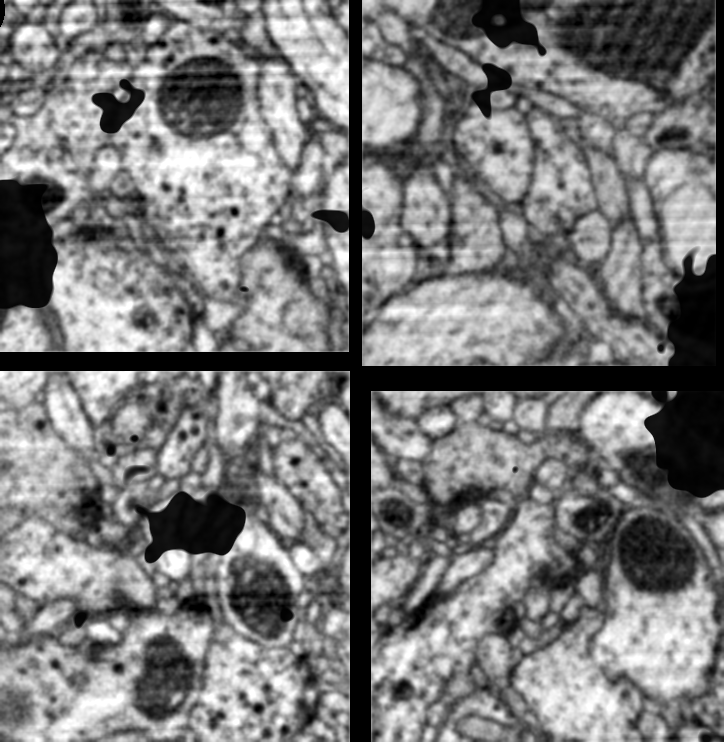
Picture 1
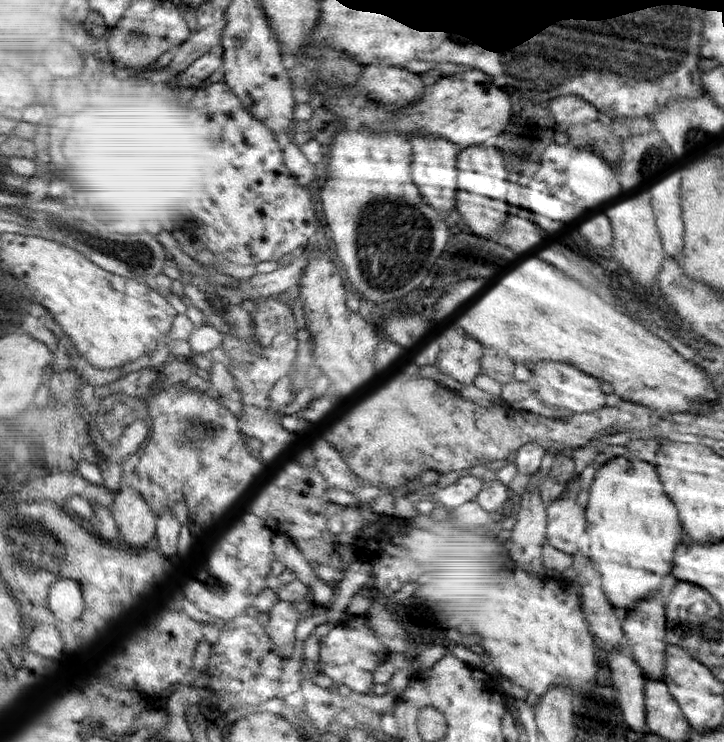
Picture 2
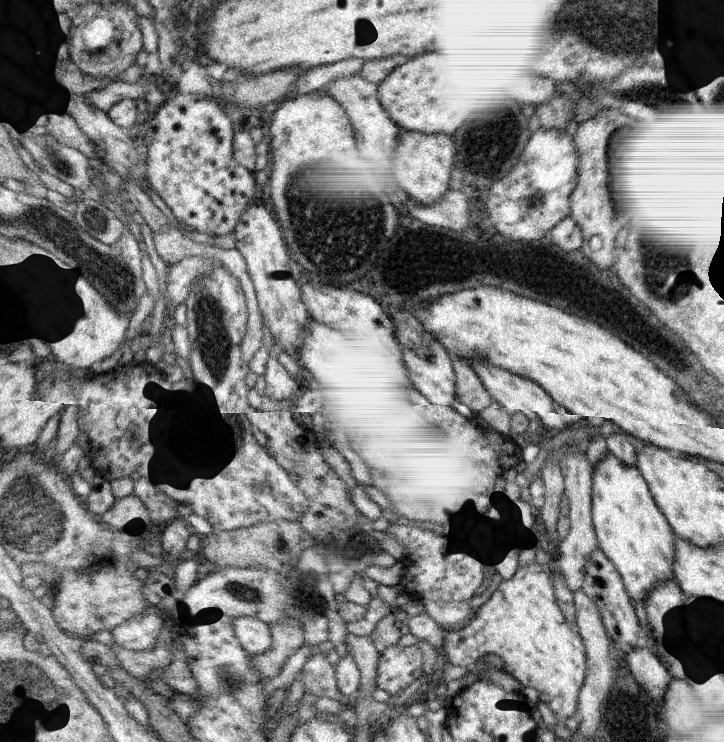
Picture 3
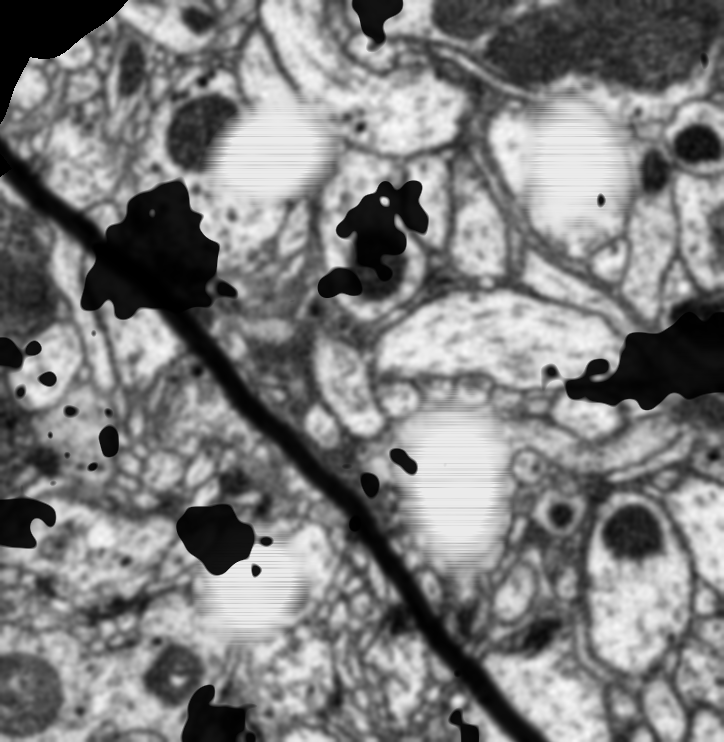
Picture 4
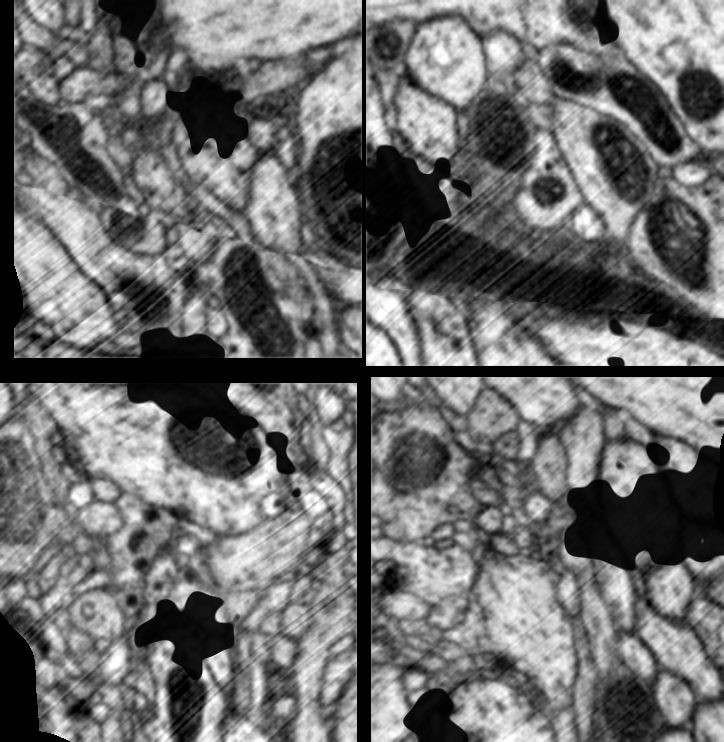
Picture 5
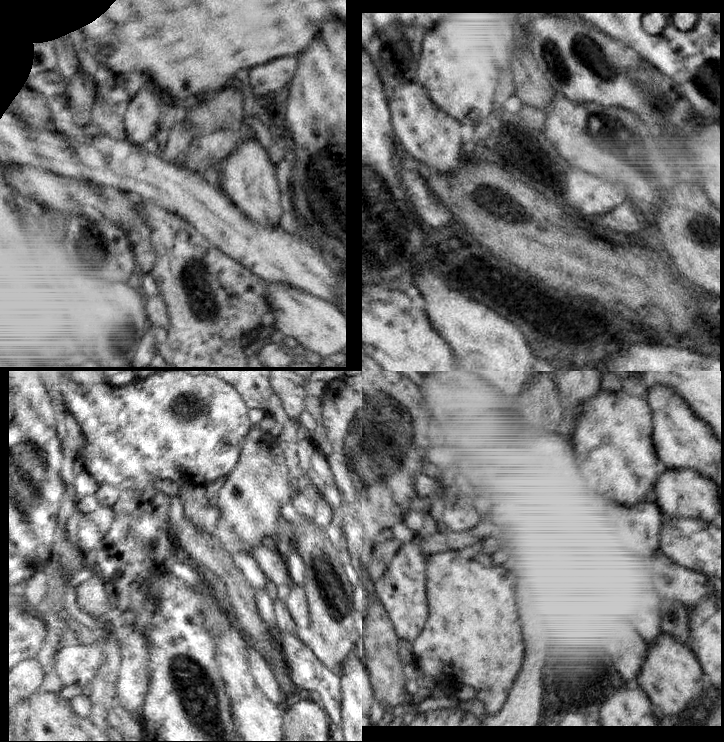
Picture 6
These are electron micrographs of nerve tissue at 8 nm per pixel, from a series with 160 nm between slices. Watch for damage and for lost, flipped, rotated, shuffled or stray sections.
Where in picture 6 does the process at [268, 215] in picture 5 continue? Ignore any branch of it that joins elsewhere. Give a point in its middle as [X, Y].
[246, 175]

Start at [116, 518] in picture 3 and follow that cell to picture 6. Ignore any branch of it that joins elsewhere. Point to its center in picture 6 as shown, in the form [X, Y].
[93, 527]

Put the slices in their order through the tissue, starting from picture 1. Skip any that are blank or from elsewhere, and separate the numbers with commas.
1, 4, 2, 3, 5, 6

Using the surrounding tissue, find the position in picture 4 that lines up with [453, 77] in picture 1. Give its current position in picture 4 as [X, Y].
[467, 82]

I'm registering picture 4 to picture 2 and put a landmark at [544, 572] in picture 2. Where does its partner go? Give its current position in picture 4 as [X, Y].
[531, 627]

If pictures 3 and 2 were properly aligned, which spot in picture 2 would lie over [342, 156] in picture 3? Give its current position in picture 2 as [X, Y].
[392, 165]

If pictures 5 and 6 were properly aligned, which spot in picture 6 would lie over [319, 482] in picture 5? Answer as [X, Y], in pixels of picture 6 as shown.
[294, 433]

